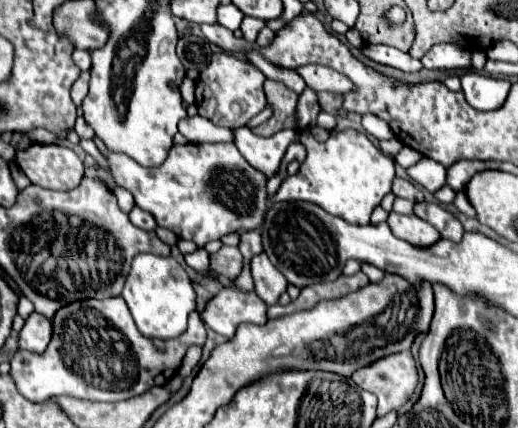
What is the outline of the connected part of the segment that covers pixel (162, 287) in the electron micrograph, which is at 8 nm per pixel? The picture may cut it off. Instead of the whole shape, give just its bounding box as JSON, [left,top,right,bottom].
[123,253,195,339]

